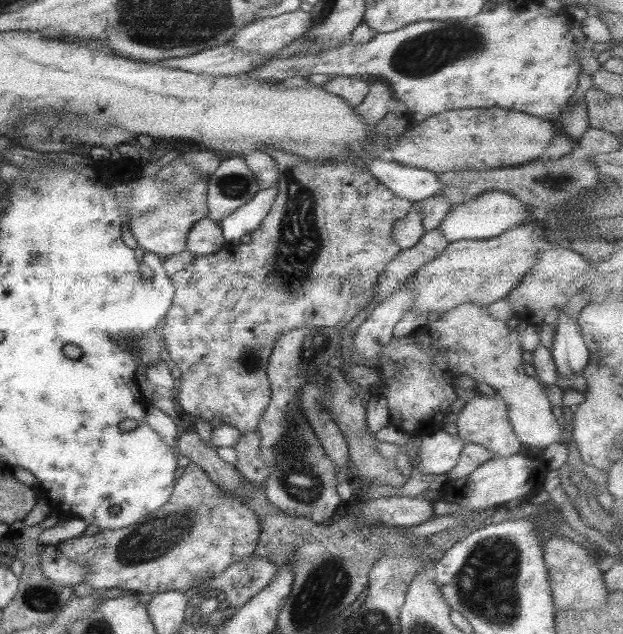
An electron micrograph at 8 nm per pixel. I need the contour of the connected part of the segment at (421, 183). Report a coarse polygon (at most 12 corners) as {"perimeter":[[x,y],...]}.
{"perimeter":[[380,158],[367,159],[371,175],[411,203],[439,195],[439,176]]}

